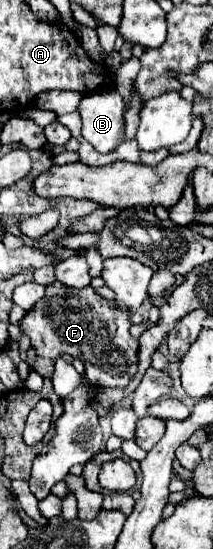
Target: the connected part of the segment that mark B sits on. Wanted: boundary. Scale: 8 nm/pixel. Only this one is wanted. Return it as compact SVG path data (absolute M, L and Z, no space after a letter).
M118 90L86 94L78 106L82 136L102 154L114 152L124 138L124 100Z

